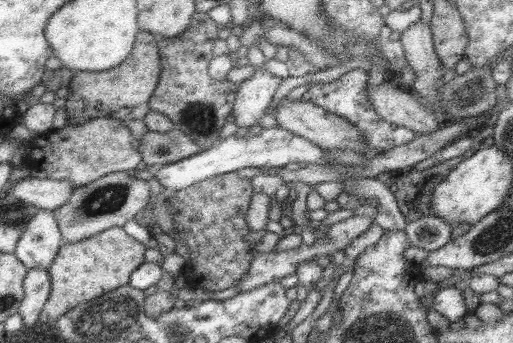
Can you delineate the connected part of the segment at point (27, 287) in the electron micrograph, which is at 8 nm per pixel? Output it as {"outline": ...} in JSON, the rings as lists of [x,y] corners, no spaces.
{"outline":[[[29,268],[22,282],[24,295],[18,306],[18,314],[25,326],[38,322],[39,313],[48,299],[50,278],[45,268]]]}

